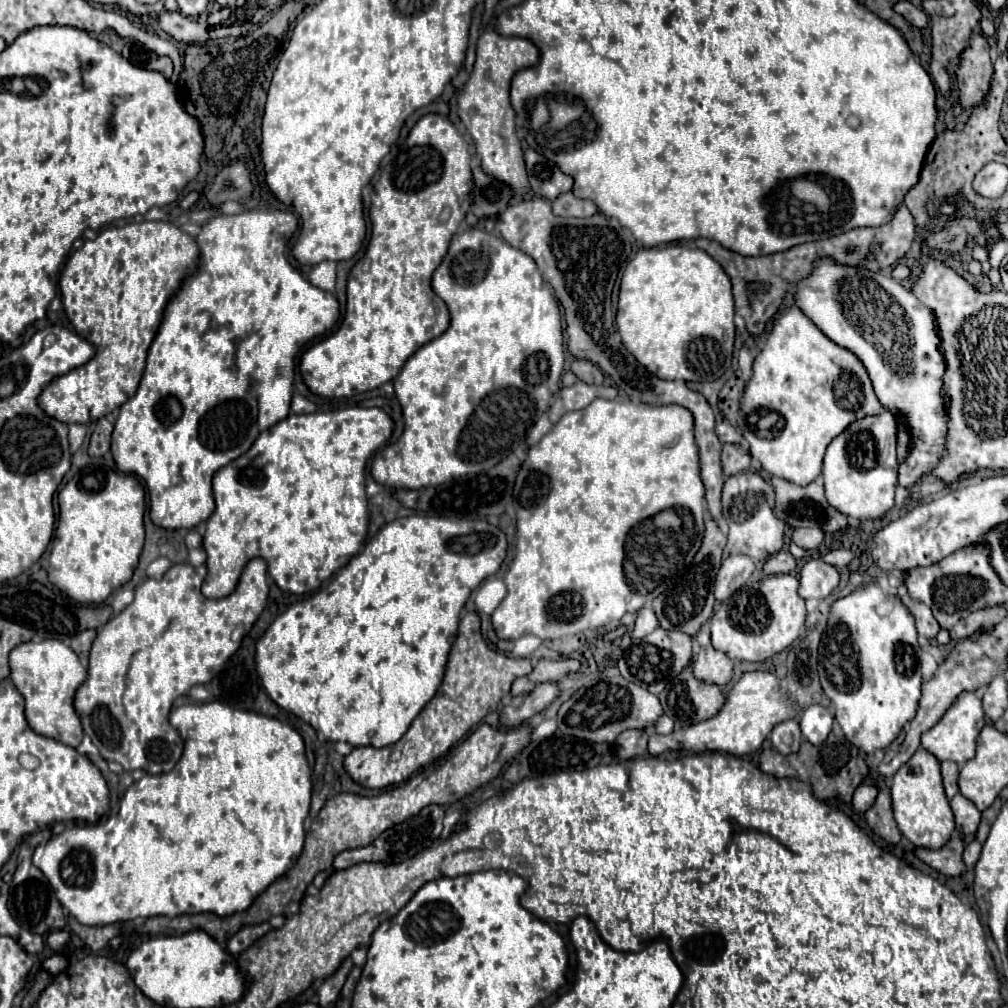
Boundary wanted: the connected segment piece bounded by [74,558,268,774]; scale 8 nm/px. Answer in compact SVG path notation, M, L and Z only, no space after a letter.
M262 558L250 560L234 592L220 600L202 596L200 584L206 574L205 565L172 564L160 580L146 578L134 590L132 604L128 604L116 618L106 622L92 642L88 678L74 694L74 710L82 722L84 734L90 736L104 760L118 762L124 766L124 770L142 768L148 774L162 774L176 766L182 756L184 742L168 722L172 702L178 696L186 696L192 686L210 682L220 672L224 662L240 648L240 640L243 641L250 632L266 606L268 586L266 562Z

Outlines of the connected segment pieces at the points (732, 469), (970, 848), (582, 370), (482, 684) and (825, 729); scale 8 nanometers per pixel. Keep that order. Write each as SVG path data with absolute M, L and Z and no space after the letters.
M724 444L724 448L722 448L722 472L724 472L724 476L734 476L738 472L744 472L748 466L750 466L750 456L742 446Z
M972 840L966 848L964 848L964 854L962 854L962 860L968 868L974 868L976 860L980 858L980 850L982 850L982 844L978 840Z
M574 360L572 362L572 372L586 384L604 384L602 370L588 360Z
M466 612L462 616L458 624L458 636L448 654L448 664L442 680L444 684L440 686L438 694L424 706L424 710L414 718L408 732L392 746L384 746L378 750L372 746L354 748L344 758L344 768L356 784L380 790L404 782L412 772L444 756L486 714L498 710L498 702L504 694L510 692L510 684L518 676L526 676L532 672L530 660L508 658L496 650L490 650L488 644L482 640L478 626L476 630L472 630L472 620L480 620L476 612Z
M808 706L802 712L802 720L800 720L800 728L802 728L802 736L812 742L812 744L822 744L826 740L826 736L832 730L832 714L828 708L824 706Z

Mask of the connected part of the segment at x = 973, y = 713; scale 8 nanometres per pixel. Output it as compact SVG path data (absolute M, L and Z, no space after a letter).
M962 692L954 700L954 704L946 710L946 714L938 720L938 724L922 734L922 746L930 754L934 754L940 762L942 760L952 760L958 766L962 766L964 762L968 762L968 758L972 758L974 748L976 748L976 736L980 734L984 724L986 724L986 720L984 720L984 710L982 710L980 696L976 692Z

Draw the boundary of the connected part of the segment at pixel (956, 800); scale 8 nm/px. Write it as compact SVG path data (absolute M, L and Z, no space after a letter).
M956 794L950 800L950 808L954 812L954 822L956 822L956 830L964 836L974 834L978 824L980 824L980 810L962 794Z

